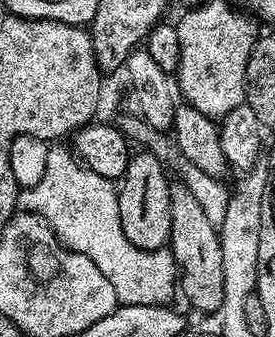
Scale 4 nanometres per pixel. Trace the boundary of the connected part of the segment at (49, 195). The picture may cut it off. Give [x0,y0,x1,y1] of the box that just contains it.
[18,146,177,308]

